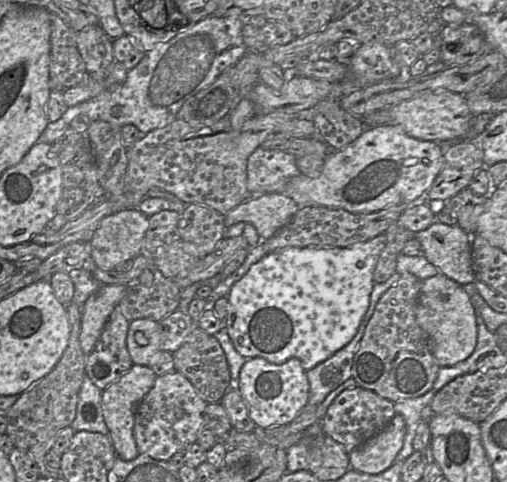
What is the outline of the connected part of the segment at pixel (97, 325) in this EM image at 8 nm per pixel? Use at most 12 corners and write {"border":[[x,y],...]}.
{"border":[[101,285],[82,309],[89,355],[128,285]]}

